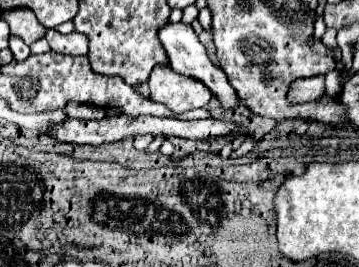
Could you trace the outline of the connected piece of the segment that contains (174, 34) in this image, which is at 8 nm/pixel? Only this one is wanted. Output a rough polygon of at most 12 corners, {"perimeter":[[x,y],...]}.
{"perimeter":[[169,22],[159,40],[175,72],[201,80],[239,106],[225,72],[209,60],[191,24]]}

